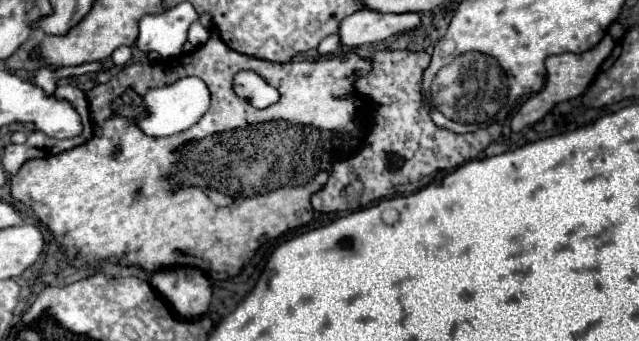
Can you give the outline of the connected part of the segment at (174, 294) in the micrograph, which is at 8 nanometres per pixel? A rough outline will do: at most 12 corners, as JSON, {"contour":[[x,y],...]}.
{"contour":[[194,267],[152,273],[184,319],[202,317],[212,299],[206,275]]}

